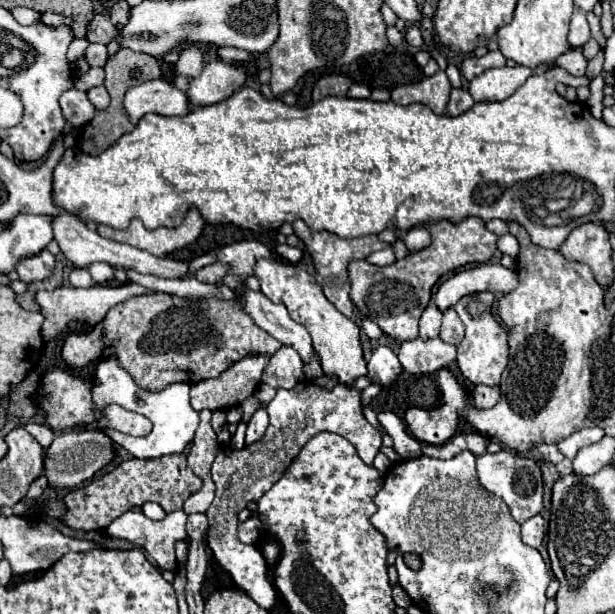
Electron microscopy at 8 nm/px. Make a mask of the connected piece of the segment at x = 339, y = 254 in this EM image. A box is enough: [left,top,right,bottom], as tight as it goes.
[293,220,385,318]

